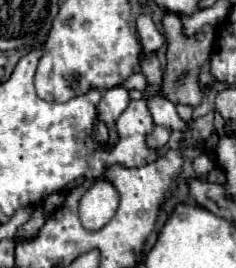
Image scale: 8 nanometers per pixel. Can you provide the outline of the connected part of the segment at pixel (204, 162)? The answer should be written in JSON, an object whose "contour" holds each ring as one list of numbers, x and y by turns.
{"contour":[[202,154,200,158,196,158,194,172,196,172,198,176,206,176,206,174,208,174,212,168,214,168,214,164,212,164,212,160,210,160,206,154]]}

